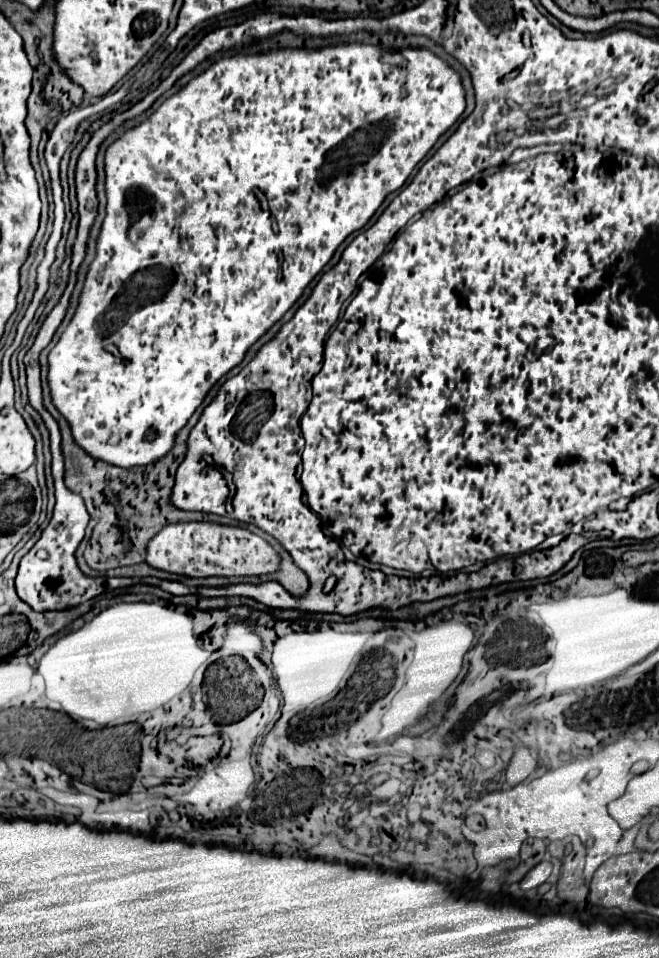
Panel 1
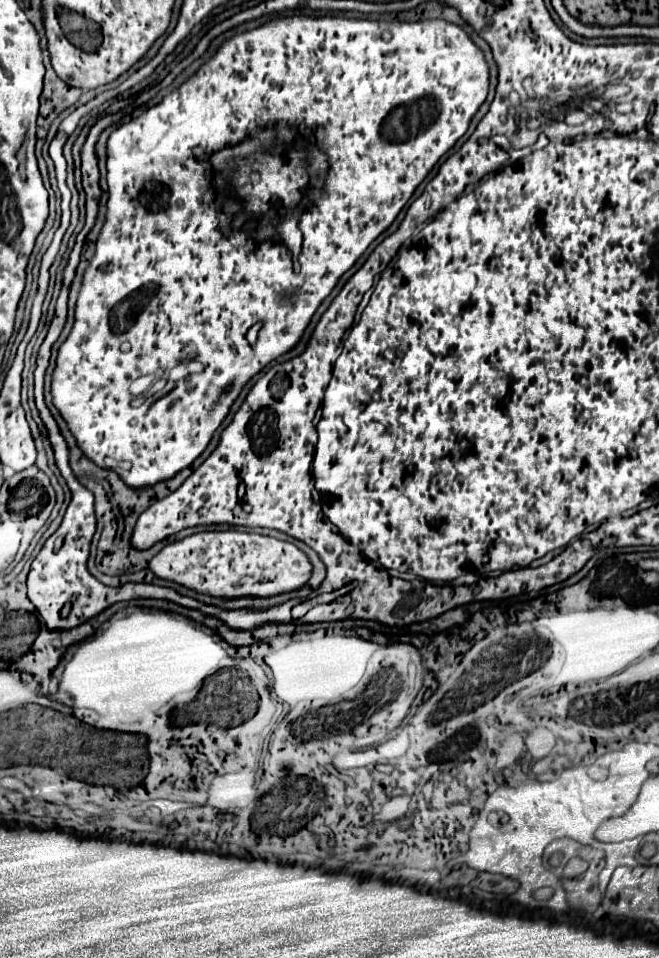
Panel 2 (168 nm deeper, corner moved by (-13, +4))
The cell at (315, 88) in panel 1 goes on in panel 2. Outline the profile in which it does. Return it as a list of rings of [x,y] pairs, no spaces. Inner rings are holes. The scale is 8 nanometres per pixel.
[[[295,15],[295,17],[281,17],[281,19],[275,19],[275,21],[269,21],[269,23],[265,23],[265,25],[263,25],[263,27],[259,27],[259,29],[253,29],[253,31],[247,31],[247,33],[243,33],[243,35],[237,35],[237,37],[233,37],[233,39],[227,39],[227,41],[225,41],[225,43],[223,43],[223,45],[221,45],[221,47],[219,47],[219,51],[217,51],[217,53],[215,53],[215,55],[213,55],[213,57],[211,57],[211,59],[209,59],[209,61],[207,61],[207,63],[203,63],[203,65],[201,65],[201,67],[199,67],[199,71],[197,71],[197,73],[195,73],[195,75],[193,75],[193,77],[189,77],[189,79],[187,79],[187,81],[185,81],[185,83],[183,83],[183,85],[181,85],[181,87],[177,87],[177,89],[175,89],[175,91],[173,91],[173,93],[169,93],[169,95],[167,95],[167,97],[165,97],[165,99],[163,99],[163,101],[161,101],[161,103],[159,103],[159,105],[155,105],[155,107],[151,107],[151,109],[149,109],[149,111],[145,111],[145,113],[143,113],[143,115],[139,115],[139,117],[137,117],[137,119],[133,119],[133,121],[129,121],[129,123],[125,123],[125,125],[121,125],[121,127],[119,127],[119,129],[115,129],[115,131],[113,131],[113,133],[111,133],[111,137],[109,137],[109,141],[107,141],[107,185],[109,185],[109,201],[107,201],[107,219],[105,219],[105,225],[103,225],[103,229],[101,229],[101,233],[99,233],[99,239],[97,239],[97,245],[95,245],[95,255],[93,255],[93,259],[91,259],[91,263],[89,263],[89,267],[87,267],[87,271],[85,271],[85,277],[83,277],[83,287],[81,287],[81,293],[79,293],[79,299],[77,299],[77,309],[75,309],[75,325],[73,325],[73,329],[71,329],[71,333],[69,333],[69,337],[67,337],[67,339],[65,339],[65,343],[63,343],[63,345],[61,345],[61,347],[59,347],[59,355],[57,355],[57,365],[55,365],[55,371],[53,371],[53,383],[51,383],[51,393],[53,393],[53,405],[55,405],[55,407],[57,407],[57,409],[59,409],[59,411],[61,411],[61,415],[63,415],[63,419],[65,419],[65,421],[67,421],[67,425],[69,425],[69,429],[71,429],[71,433],[73,433],[73,435],[75,435],[75,439],[77,439],[77,445],[79,445],[79,447],[81,447],[81,451],[83,451],[83,453],[85,453],[85,455],[87,455],[87,457],[89,457],[89,459],[91,459],[91,461],[93,461],[93,463],[97,463],[97,465],[99,465],[99,467],[109,467],[109,469],[113,469],[113,471],[117,471],[117,473],[119,473],[119,475],[121,475],[121,477],[123,477],[123,481],[125,481],[125,483],[127,483],[127,485],[129,485],[129,487],[133,487],[133,489],[139,489],[139,487],[147,487],[147,485],[155,485],[155,483],[157,483],[157,481],[163,481],[163,479],[169,479],[169,477],[173,477],[173,475],[175,475],[175,473],[179,473],[179,471],[181,471],[181,469],[185,469],[185,467],[189,467],[189,465],[191,465],[191,463],[193,463],[193,461],[195,461],[195,459],[197,459],[197,457],[199,457],[199,455],[201,455],[201,453],[203,453],[203,451],[205,451],[205,447],[207,447],[207,443],[209,443],[209,439],[211,439],[211,435],[213,435],[213,433],[215,433],[215,429],[217,429],[217,427],[219,427],[219,423],[221,423],[221,421],[223,421],[223,417],[225,417],[225,415],[227,415],[227,411],[229,411],[229,407],[231,407],[231,403],[233,403],[233,401],[235,401],[235,397],[237,397],[237,395],[239,395],[239,391],[241,391],[241,389],[243,389],[243,385],[245,385],[245,383],[247,383],[247,381],[249,381],[249,379],[251,379],[251,377],[253,377],[253,375],[255,375],[255,373],[257,373],[257,371],[261,371],[261,369],[263,369],[263,367],[265,367],[265,365],[267,365],[267,363],[269,363],[269,361],[273,361],[273,359],[277,359],[277,357],[279,357],[279,355],[283,355],[283,353],[287,353],[287,351],[289,351],[289,349],[291,349],[291,347],[295,347],[295,343],[297,343],[297,341],[299,341],[299,337],[301,337],[301,335],[303,335],[303,331],[305,331],[305,327],[307,327],[307,323],[309,323],[309,321],[311,321],[311,317],[313,317],[313,313],[315,313],[315,309],[317,309],[317,307],[319,307],[319,303],[321,303],[321,301],[323,301],[323,299],[325,299],[325,297],[327,297],[327,295],[329,295],[329,293],[331,293],[331,289],[333,289],[333,287],[335,287],[335,283],[337,283],[337,279],[339,279],[339,277],[341,277],[341,275],[343,275],[343,273],[345,273],[345,271],[347,271],[347,269],[351,269],[351,265],[353,265],[353,263],[355,263],[355,261],[357,261],[357,259],[359,259],[359,257],[361,257],[361,255],[363,255],[363,253],[365,253],[365,249],[367,249],[367,247],[369,247],[369,245],[371,245],[371,241],[373,241],[373,239],[375,239],[375,237],[379,237],[379,235],[381,235],[381,233],[383,233],[383,231],[385,231],[385,229],[387,229],[387,227],[389,227],[389,225],[391,225],[391,223],[393,223],[393,219],[395,219],[395,217],[397,217],[397,213],[399,213],[399,211],[401,211],[401,209],[403,209],[403,207],[405,207],[405,203],[407,203],[407,201],[409,201],[409,199],[411,199],[411,195],[413,195],[413,191],[415,191],[415,189],[417,189],[417,185],[419,185],[419,183],[421,183],[421,181],[423,181],[423,179],[425,179],[425,177],[427,177],[427,173],[429,173],[429,171],[431,171],[431,167],[433,167],[433,165],[435,165],[435,163],[437,163],[437,161],[439,161],[439,157],[441,157],[441,155],[443,155],[443,153],[445,153],[445,151],[449,151],[449,149],[451,149],[451,147],[453,147],[453,145],[455,145],[455,141],[457,141],[457,139],[459,139],[459,137],[461,137],[461,135],[463,135],[463,133],[465,133],[465,131],[467,131],[467,127],[469,127],[469,121],[471,121],[471,117],[473,117],[473,115],[475,115],[475,113],[477,113],[477,109],[479,109],[479,107],[481,107],[481,103],[483,103],[483,101],[485,101],[485,97],[487,97],[487,89],[489,89],[489,69],[487,69],[487,63],[485,63],[485,59],[483,59],[483,53],[481,53],[481,51],[479,51],[479,49],[477,49],[477,45],[475,45],[475,43],[473,43],[473,41],[471,41],[471,39],[469,39],[469,37],[467,37],[467,33],[465,33],[465,31],[463,31],[463,29],[461,29],[461,27],[459,27],[459,25],[455,25],[455,23],[447,23],[447,21],[441,21],[441,19],[437,19],[437,21],[423,21],[423,23],[385,23],[385,21],[367,21],[367,19],[341,19],[341,17],[319,17],[319,19],[315,19],[315,17],[297,17],[297,15]],[[427,63],[429,63],[429,65],[427,65]],[[431,63],[433,63],[433,65],[431,65]],[[425,91],[427,91],[427,93],[425,93]],[[427,113],[429,113],[429,115],[431,115],[431,113],[433,113],[433,121],[427,121]],[[321,123],[325,123],[325,127],[323,127],[323,125],[321,125]],[[269,125],[277,125],[277,127],[275,127],[275,126],[271,126],[271,127],[269,127]],[[283,125],[293,125],[293,133],[295,133],[295,141],[299,141],[299,143],[303,143],[303,141],[311,141],[311,143],[315,143],[315,145],[317,145],[317,146],[315,146],[315,145],[312,145],[312,146],[310,146],[310,147],[308,147],[308,148],[307,148],[307,150],[306,150],[306,152],[307,152],[307,153],[308,153],[308,158],[306,158],[306,161],[305,161],[305,144],[302,144],[302,145],[299,145],[299,144],[296,144],[296,147],[293,147],[293,151],[297,151],[297,153],[289,153],[289,157],[287,157],[287,161],[283,161],[283,157],[284,157],[284,156],[285,156],[285,154],[286,154],[286,152],[287,152],[287,151],[288,151],[288,149],[289,149],[289,146],[290,146],[290,144],[291,144],[291,141],[292,141],[292,139],[293,139],[293,133],[292,133],[292,131],[291,131],[291,128],[290,128],[290,127],[283,127]],[[265,127],[268,127],[268,128],[266,128],[266,129],[265,129]],[[278,127],[281,127],[281,128],[278,128]],[[263,129],[265,129],[265,130],[264,130],[264,131],[263,131]],[[261,131],[263,131],[263,132],[261,132]],[[278,132],[283,132],[283,140],[282,140],[282,142],[277,142],[277,140],[276,140],[276,135],[277,135],[277,134],[278,134]],[[259,133],[260,133],[260,134],[259,134]],[[255,135],[258,135],[258,137],[255,137]],[[247,137],[254,137],[254,138],[252,138],[252,139],[251,139],[251,138],[247,138]],[[243,139],[244,139],[244,140],[243,140]],[[239,141],[241,141],[241,142],[240,142],[240,143],[239,143]],[[237,143],[239,143],[239,144],[237,144]],[[233,145],[235,145],[235,146],[234,146],[234,147],[233,147]],[[193,147],[196,147],[196,148],[194,148],[194,149],[193,149]],[[200,147],[201,147],[201,148],[200,148]],[[225,147],[226,147],[226,148],[225,148]],[[318,147],[319,147],[319,148],[318,148]],[[260,148],[262,148],[262,149],[260,149]],[[263,148],[266,148],[266,149],[263,149]],[[202,149],[203,149],[203,150],[202,150]],[[221,149],[222,149],[222,150],[221,150]],[[258,149],[260,149],[260,150],[258,150]],[[267,149],[270,149],[270,150],[271,150],[271,151],[278,151],[278,152],[279,152],[279,153],[280,153],[280,155],[282,155],[282,156],[283,156],[283,157],[279,157],[279,155],[276,155],[276,154],[275,154],[275,152],[271,152],[271,151],[270,151],[270,150],[267,150]],[[320,149],[321,149],[321,150],[320,150]],[[256,150],[258,150],[258,151],[256,151]],[[204,151],[205,151],[205,152],[204,152]],[[217,151],[219,151],[219,152],[217,152]],[[254,151],[256,151],[256,152],[254,152]],[[324,151],[325,151],[325,152],[324,152]],[[252,152],[254,152],[254,153],[252,153]],[[193,153],[194,153],[194,155],[193,155]],[[205,153],[207,153],[207,155],[211,155],[211,156],[210,156],[210,158],[209,158],[209,157],[208,157],[208,156],[207,156],[207,155],[206,155],[206,154],[205,154]],[[213,153],[215,153],[215,154],[213,154]],[[250,153],[252,153],[252,154],[250,154]],[[327,153],[329,153],[329,155],[328,155],[328,154],[327,154]],[[248,154],[250,154],[250,155],[248,155]],[[242,155],[244,155],[244,156],[242,156]],[[246,155],[247,155],[247,156],[246,156]],[[195,156],[197,156],[197,157],[195,157]],[[238,156],[240,156],[240,157],[238,157]],[[236,157],[237,157],[237,158],[236,158]],[[199,158],[201,158],[201,159],[199,159]],[[235,158],[236,158],[236,159],[235,159]],[[234,159],[235,159],[235,160],[234,160]],[[330,159],[331,159],[331,162],[330,162]],[[203,160],[205,160],[205,161],[203,161]],[[233,160],[234,160],[234,162],[233,162]],[[207,162],[209,162],[209,163],[207,163]],[[232,162],[233,162],[233,172],[232,172],[232,173],[231,173],[231,171],[232,171],[232,169],[231,169],[231,164],[232,164]],[[307,163],[308,163],[308,164],[307,164]],[[209,164],[210,164],[210,165],[209,165]],[[330,166],[331,166],[331,167],[330,167]],[[211,167],[212,167],[212,173],[211,173]],[[306,167],[307,167],[307,170],[308,170],[308,172],[309,172],[309,173],[310,173],[310,174],[311,174],[311,175],[312,175],[312,183],[313,183],[313,184],[316,184],[316,186],[315,186],[315,187],[317,187],[317,188],[319,188],[319,189],[309,189],[309,207],[307,207],[307,209],[305,209],[305,211],[301,211],[301,217],[299,217],[299,228],[298,228],[298,224],[296,224],[296,222],[295,222],[295,221],[296,221],[296,220],[295,220],[295,219],[296,219],[296,218],[295,218],[295,216],[292,216],[292,217],[291,217],[291,216],[287,216],[287,227],[279,227],[279,228],[275,228],[275,229],[271,229],[271,228],[270,228],[270,226],[267,226],[267,224],[263,224],[263,222],[262,222],[262,221],[260,221],[260,220],[259,220],[259,218],[258,218],[258,219],[257,219],[257,225],[256,225],[256,230],[255,230],[255,231],[254,231],[254,235],[253,235],[253,238],[252,238],[252,240],[253,240],[253,241],[251,241],[251,239],[249,239],[249,227],[247,227],[247,225],[243,225],[243,227],[239,227],[239,229],[234,229],[234,228],[235,228],[235,225],[238,225],[238,203],[240,203],[240,205],[241,205],[241,210],[242,210],[242,211],[243,211],[243,212],[245,212],[245,213],[246,213],[246,214],[247,214],[247,215],[248,215],[248,216],[249,216],[249,221],[250,221],[250,222],[254,222],[254,221],[255,221],[255,220],[254,220],[254,218],[253,218],[253,217],[252,217],[252,216],[254,216],[254,215],[257,215],[257,213],[261,213],[261,211],[267,211],[267,209],[269,209],[269,207],[273,207],[273,205],[279,205],[279,208],[291,208],[291,209],[295,209],[295,208],[297,208],[297,207],[299,207],[299,206],[301,206],[301,205],[302,205],[302,203],[303,203],[303,202],[302,202],[302,201],[303,201],[303,199],[304,199],[304,197],[305,197],[305,187],[308,187],[308,186],[309,186],[309,185],[311,185],[311,176],[310,176],[310,174],[309,174],[309,173],[308,173],[308,172],[307,172],[307,170],[306,170]],[[328,168],[329,168],[329,169],[328,169]],[[326,170],[327,170],[327,171],[326,171]],[[229,173],[231,173],[231,174],[230,174],[230,175],[229,175],[229,176],[228,176],[228,177],[227,177],[227,175],[228,175],[228,174],[229,174]],[[324,174],[325,174],[325,175],[324,175]],[[322,175],[323,175],[323,180],[322,180],[322,179],[320,179],[320,178],[321,178],[321,176],[322,176]],[[319,176],[320,176],[320,178],[319,178]],[[225,177],[227,177],[227,182],[226,182],[226,178],[225,178]],[[225,182],[226,182],[226,186],[225,186]],[[322,186],[323,186],[323,187],[322,187]],[[223,187],[225,187],[225,188],[224,188],[224,189],[225,189],[225,191],[226,191],[226,196],[227,196],[227,197],[229,197],[229,198],[231,198],[231,199],[232,199],[232,200],[233,200],[233,201],[232,201],[232,200],[227,200],[227,201],[226,201],[226,202],[224,202],[224,203],[223,203],[223,197],[221,197],[221,193],[217,193],[217,191],[218,191],[218,190],[220,190],[220,189],[222,189],[222,188],[223,188]],[[213,190],[214,190],[214,191],[213,191]],[[227,192],[228,192],[228,193],[227,193]],[[221,203],[223,203],[223,204],[222,204],[222,205],[221,205]],[[223,212],[224,212],[224,213],[223,213]],[[225,213],[229,213],[229,215],[230,215],[230,225],[229,225],[229,215],[225,215]],[[300,229],[301,229],[301,231],[300,231]],[[302,233],[303,233],[303,235],[302,235]],[[268,240],[272,240],[272,241],[279,241],[279,242],[281,242],[281,243],[283,243],[283,244],[284,244],[284,245],[258,245],[258,244],[260,244],[260,243],[262,243],[262,242],[266,242],[266,241],[268,241]],[[253,242],[254,242],[254,243],[255,243],[255,244],[256,244],[256,245],[253,245]],[[302,242],[303,242],[303,247],[301,247],[301,246],[302,246]],[[285,246],[286,246],[286,247],[285,247]],[[287,248],[288,248],[288,250],[289,250],[289,251],[290,251],[290,253],[291,253],[291,255],[292,255],[292,258],[293,258],[293,259],[296,259],[296,258],[297,258],[297,257],[298,257],[298,255],[299,255],[299,259],[297,259],[297,261],[299,261],[299,273],[295,273],[295,269],[293,269],[293,261],[291,261],[291,255],[289,255],[289,251],[287,251]],[[300,250],[301,250],[301,253],[300,253]],[[253,321],[255,321],[255,323],[256,323],[256,324],[254,324],[254,325],[253,325]],[[262,323],[263,323],[263,327],[262,327]],[[251,325],[253,325],[253,326],[252,326],[252,327],[251,327]],[[249,327],[251,327],[251,328],[250,328],[250,329],[249,329]],[[260,328],[261,328],[261,331],[259,331],[259,330],[260,330]],[[247,331],[248,331],[248,333],[247,333]],[[258,332],[259,332],[259,343],[257,343],[257,345],[255,345],[255,344],[256,344],[256,341],[257,341],[257,338],[258,338]],[[245,335],[246,335],[246,338],[247,338],[247,339],[245,339]],[[247,340],[248,340],[248,342],[249,342],[249,343],[250,343],[250,344],[251,344],[251,345],[255,345],[255,347],[251,347],[251,345],[249,345],[249,343],[247,343]],[[125,341],[129,341],[129,343],[131,343],[131,349],[130,349],[130,344],[129,344],[129,343],[128,343],[128,342],[125,342]],[[121,343],[123,343],[123,344],[122,344],[122,345],[121,345]],[[126,351],[127,351],[127,353],[123,353],[123,352],[126,352]],[[187,353],[193,353],[193,359],[197,359],[197,361],[201,361],[201,363],[203,363],[203,365],[205,365],[205,369],[203,369],[203,373],[193,373],[193,375],[189,375],[189,377],[185,377],[185,379],[181,379],[181,381],[177,381],[177,385],[175,385],[175,389],[171,389],[171,391],[169,391],[169,393],[167,393],[167,395],[165,395],[165,397],[161,397],[161,399],[155,399],[155,397],[153,397],[153,395],[151,395],[151,397],[145,397],[145,401],[143,401],[143,403],[141,403],[141,405],[139,405],[139,407],[133,407],[133,405],[131,405],[131,403],[133,403],[133,399],[135,399],[135,395],[131,395],[131,391],[129,391],[129,387],[131,387],[131,383],[133,383],[133,381],[135,381],[135,379],[137,379],[137,377],[143,377],[143,375],[149,375],[149,373],[157,373],[157,369],[173,369],[173,367],[175,367],[175,363],[181,363],[181,359],[183,359],[183,355],[187,355]],[[109,397],[113,397],[113,399],[109,399]],[[125,461],[129,461],[129,463],[125,463]],[[123,465],[129,465],[129,467],[123,467]]]

